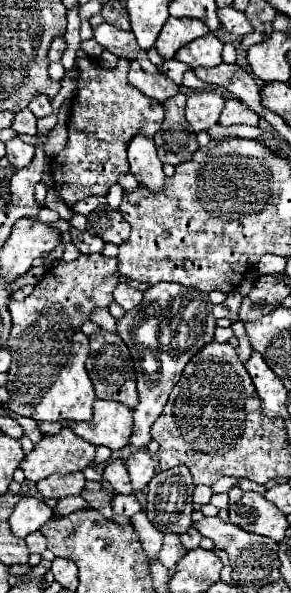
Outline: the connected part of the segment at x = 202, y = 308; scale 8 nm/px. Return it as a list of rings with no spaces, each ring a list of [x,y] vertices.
[[[156,283],[144,291],[144,299],[132,311],[116,321],[118,335],[128,345],[136,369],[140,403],[134,409],[134,433],[130,445],[134,449],[146,447],[150,437],[150,427],[160,417],[172,387],[178,383],[186,363],[208,343],[214,341],[216,319],[212,315],[212,303],[206,293],[184,287],[178,283]]]

